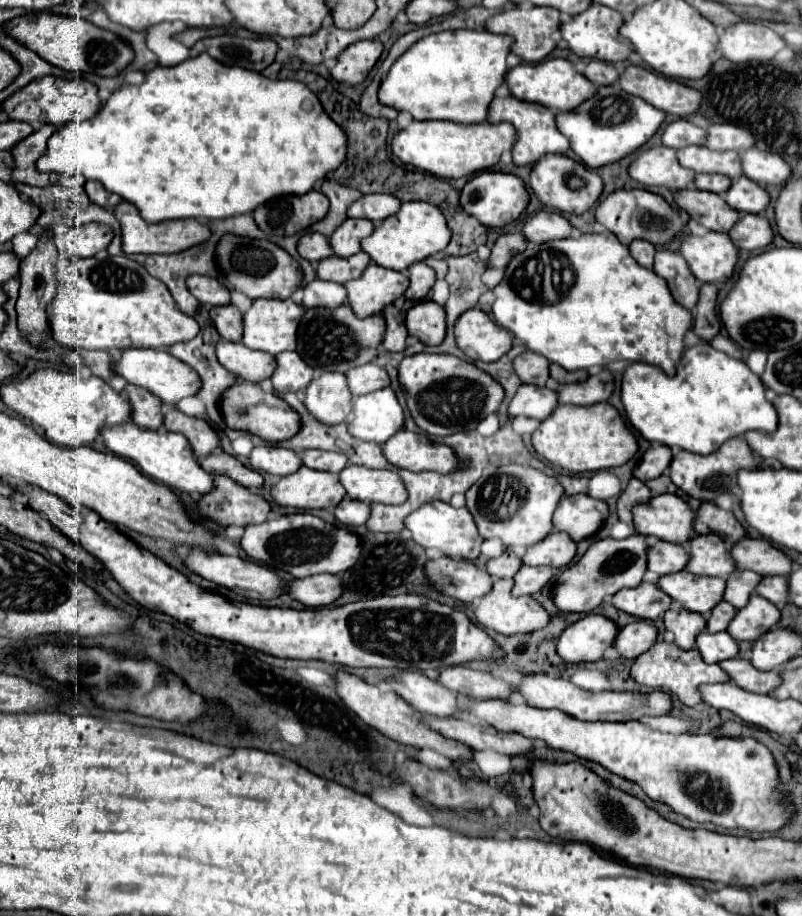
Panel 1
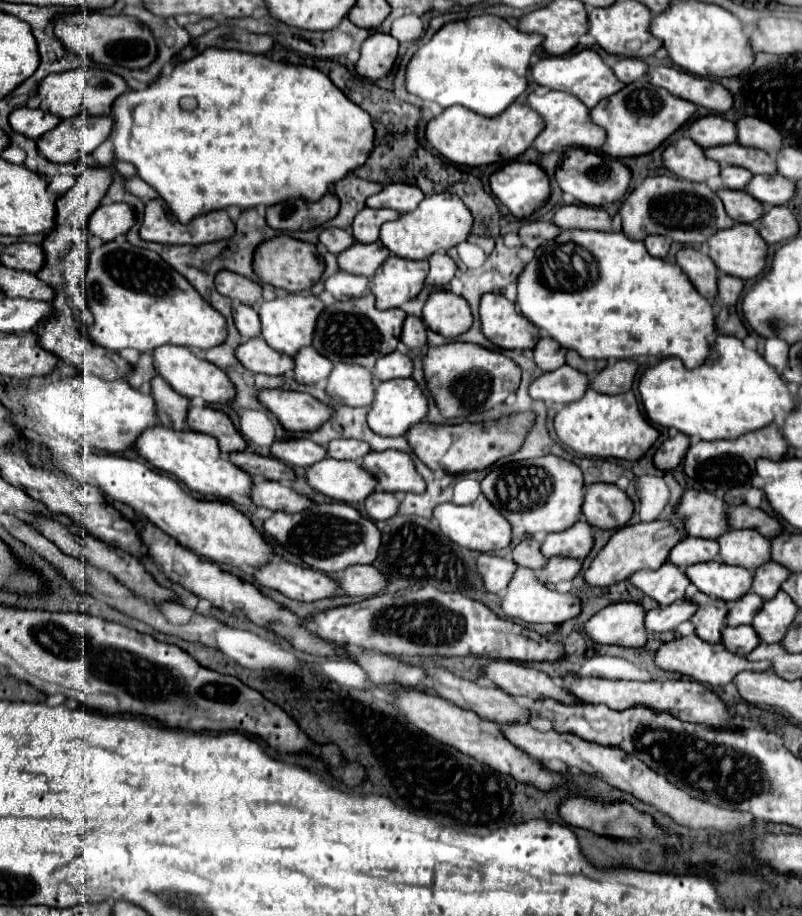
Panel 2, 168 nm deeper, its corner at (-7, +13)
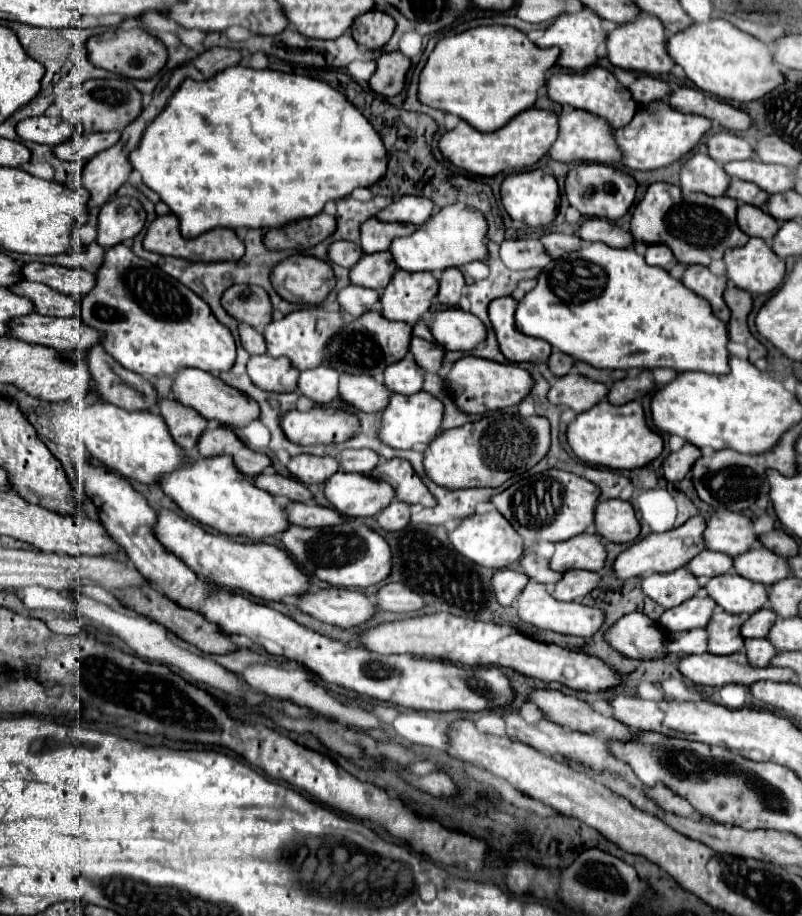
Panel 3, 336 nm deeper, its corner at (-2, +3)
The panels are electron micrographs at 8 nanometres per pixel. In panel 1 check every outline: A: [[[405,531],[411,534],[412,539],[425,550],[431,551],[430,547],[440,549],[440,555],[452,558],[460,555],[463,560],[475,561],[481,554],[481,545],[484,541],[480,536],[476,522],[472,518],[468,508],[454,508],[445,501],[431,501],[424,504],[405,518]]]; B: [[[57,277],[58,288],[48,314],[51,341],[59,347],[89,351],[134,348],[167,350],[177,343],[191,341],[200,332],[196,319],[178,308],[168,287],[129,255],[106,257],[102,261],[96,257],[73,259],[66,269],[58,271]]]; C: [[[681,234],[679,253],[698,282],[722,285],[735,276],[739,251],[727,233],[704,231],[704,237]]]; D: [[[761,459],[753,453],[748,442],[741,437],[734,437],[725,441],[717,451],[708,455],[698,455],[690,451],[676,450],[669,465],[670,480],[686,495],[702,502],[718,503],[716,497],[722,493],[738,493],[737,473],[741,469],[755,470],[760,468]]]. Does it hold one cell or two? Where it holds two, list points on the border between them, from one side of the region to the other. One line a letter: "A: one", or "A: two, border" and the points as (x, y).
A: one
B: one
C: one
D: one

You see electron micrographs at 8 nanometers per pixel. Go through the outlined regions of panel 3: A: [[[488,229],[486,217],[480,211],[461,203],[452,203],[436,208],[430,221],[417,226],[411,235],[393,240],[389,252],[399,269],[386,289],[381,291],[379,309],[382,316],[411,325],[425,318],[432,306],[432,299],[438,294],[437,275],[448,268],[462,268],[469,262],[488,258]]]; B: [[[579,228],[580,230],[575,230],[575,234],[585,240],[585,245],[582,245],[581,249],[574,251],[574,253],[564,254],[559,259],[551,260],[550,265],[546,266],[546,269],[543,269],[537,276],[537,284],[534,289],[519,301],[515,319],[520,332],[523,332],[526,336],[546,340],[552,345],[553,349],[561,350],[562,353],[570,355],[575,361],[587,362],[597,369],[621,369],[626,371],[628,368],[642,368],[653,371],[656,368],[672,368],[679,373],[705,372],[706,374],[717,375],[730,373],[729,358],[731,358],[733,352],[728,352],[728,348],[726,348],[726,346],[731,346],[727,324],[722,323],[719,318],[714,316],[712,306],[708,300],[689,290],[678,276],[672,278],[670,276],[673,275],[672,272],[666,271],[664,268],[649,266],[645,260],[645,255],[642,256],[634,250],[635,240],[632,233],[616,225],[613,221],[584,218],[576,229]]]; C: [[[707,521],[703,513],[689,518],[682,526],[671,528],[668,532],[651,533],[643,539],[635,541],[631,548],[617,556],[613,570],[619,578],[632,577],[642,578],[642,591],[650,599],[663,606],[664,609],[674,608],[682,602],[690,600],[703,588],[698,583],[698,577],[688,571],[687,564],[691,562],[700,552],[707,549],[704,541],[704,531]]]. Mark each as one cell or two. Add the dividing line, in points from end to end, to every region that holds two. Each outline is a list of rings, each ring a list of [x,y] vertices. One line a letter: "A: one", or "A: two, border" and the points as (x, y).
A: two, border (399, 269), (405, 271), (427, 270), (436, 275)
B: two, border (585, 243), (601, 241), (611, 247), (632, 247)
C: two, border (686, 567), (682, 566), (665, 572), (655, 571), (642, 578)

